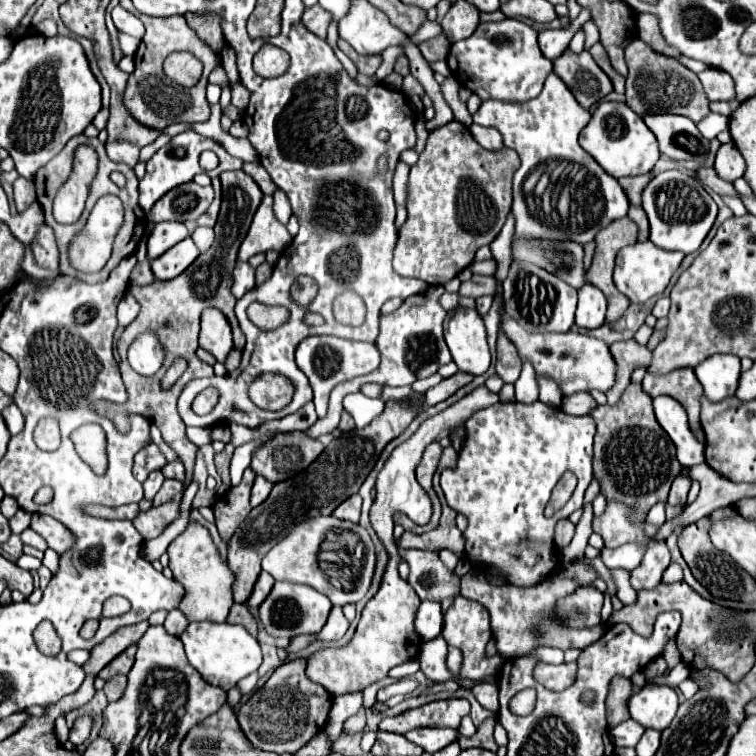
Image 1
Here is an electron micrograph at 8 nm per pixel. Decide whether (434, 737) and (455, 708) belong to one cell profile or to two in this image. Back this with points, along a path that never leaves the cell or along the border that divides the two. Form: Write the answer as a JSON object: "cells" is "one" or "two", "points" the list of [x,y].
{"cells":"two","points":[[404,735],[405,733],[412,731],[413,729],[423,727],[442,727],[457,730]]}

